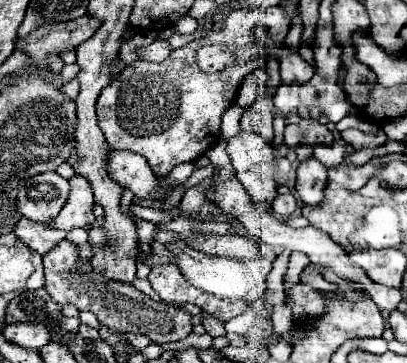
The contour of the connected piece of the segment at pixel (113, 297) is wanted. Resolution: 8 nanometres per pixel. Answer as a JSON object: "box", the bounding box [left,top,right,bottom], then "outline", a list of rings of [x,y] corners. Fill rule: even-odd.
{"box":[44,240,192,344],"outline":[[[62,240],[54,252],[48,252],[44,256],[44,274],[46,274],[46,290],[52,296],[52,300],[60,306],[72,304],[80,312],[90,310],[96,314],[100,324],[114,328],[120,334],[126,332],[138,332],[146,334],[156,344],[170,344],[184,340],[192,332],[190,314],[182,308],[164,306],[164,302],[156,302],[150,296],[142,294],[140,290],[132,288],[130,284],[118,284],[112,280],[104,280],[102,276],[92,272],[92,266],[78,264],[78,252],[76,246],[68,240]]]}

